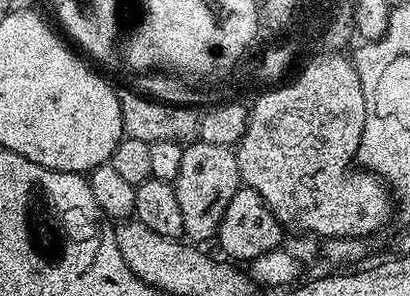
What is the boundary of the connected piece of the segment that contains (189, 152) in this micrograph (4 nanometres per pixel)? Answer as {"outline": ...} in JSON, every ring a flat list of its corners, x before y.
{"outline":[[195,141,183,146,180,173,173,185,176,201,180,201,180,214,184,216,185,238,202,245,205,239,213,240,217,236,224,209,228,209,228,201,232,201,238,188,243,186,243,179,237,157,231,148]]}

